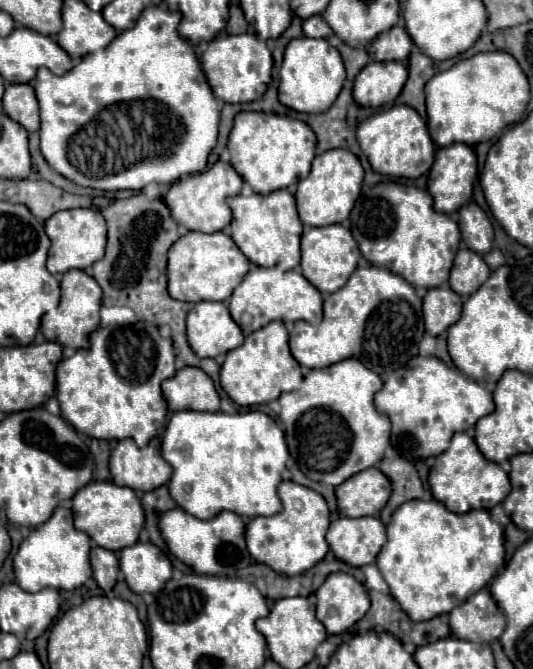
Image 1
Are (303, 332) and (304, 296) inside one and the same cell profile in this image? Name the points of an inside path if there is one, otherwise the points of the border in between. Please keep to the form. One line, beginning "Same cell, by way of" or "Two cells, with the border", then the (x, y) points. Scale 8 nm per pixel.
Two cells, with the border (291, 325), (300, 320), (305, 320), (306, 322), (309, 322), (313, 325), (320, 323), (323, 320), (324, 294)

